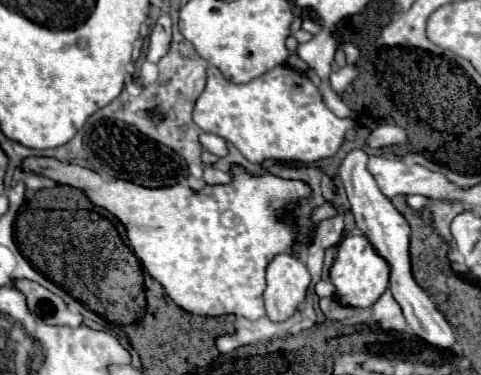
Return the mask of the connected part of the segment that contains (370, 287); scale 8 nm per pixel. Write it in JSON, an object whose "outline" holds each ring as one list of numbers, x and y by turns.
{"outline":[[349,234,343,238,343,242,337,246,337,256,333,266,329,268,329,280,335,286,333,298,343,308,371,308,379,296,387,290,389,284,389,266,383,258,375,254,371,244,367,244,367,238,361,234]]}

